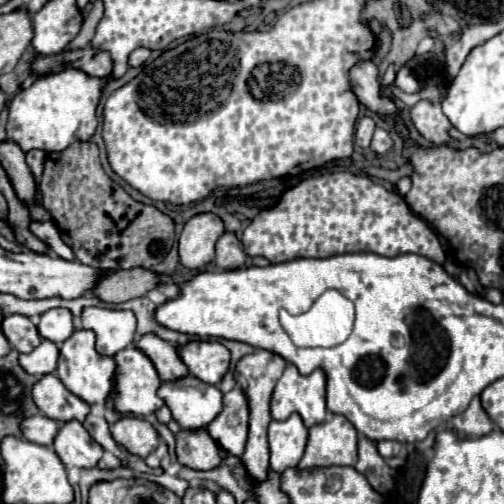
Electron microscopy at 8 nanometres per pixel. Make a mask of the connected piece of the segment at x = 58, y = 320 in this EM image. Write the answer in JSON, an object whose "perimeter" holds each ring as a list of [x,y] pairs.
{"perimeter":[[[52,308],[52,310],[44,312],[40,316],[40,322],[38,322],[38,332],[40,332],[42,338],[62,346],[62,342],[74,332],[70,310],[66,310],[66,308]]]}

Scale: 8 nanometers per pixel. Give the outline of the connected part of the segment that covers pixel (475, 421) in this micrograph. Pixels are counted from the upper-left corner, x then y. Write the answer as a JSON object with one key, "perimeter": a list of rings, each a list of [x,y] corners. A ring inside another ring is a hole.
{"perimeter":[[[474,396],[470,406],[452,418],[452,426],[462,432],[462,434],[468,434],[468,436],[486,436],[494,430],[494,424],[490,420],[490,416],[484,412],[484,408],[480,406],[480,398]]]}

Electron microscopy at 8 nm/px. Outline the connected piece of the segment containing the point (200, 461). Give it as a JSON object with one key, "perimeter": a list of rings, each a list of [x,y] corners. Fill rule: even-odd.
{"perimeter":[[[206,428],[180,430],[176,434],[176,456],[180,464],[194,470],[210,470],[222,462],[222,450]]]}

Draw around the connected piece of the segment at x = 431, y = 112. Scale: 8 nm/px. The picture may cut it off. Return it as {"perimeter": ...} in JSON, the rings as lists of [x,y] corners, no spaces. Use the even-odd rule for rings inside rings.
{"perimeter":[[[418,102],[416,106],[412,106],[410,110],[410,118],[412,124],[416,126],[416,130],[432,144],[446,144],[450,140],[448,130],[450,130],[450,122],[446,120],[446,116],[440,110],[440,104],[430,104],[430,102]]]}

